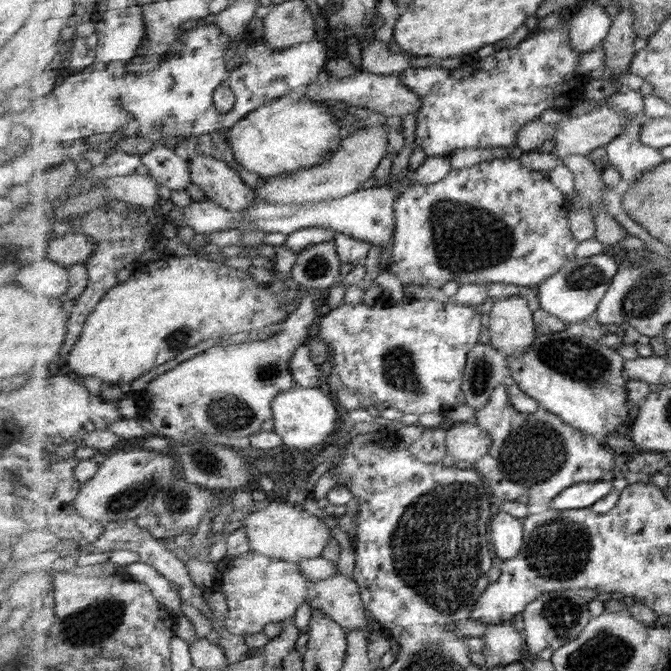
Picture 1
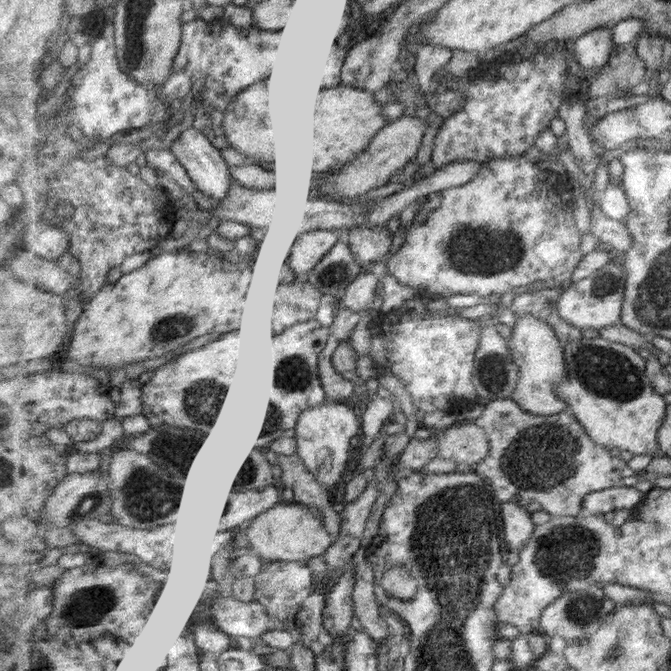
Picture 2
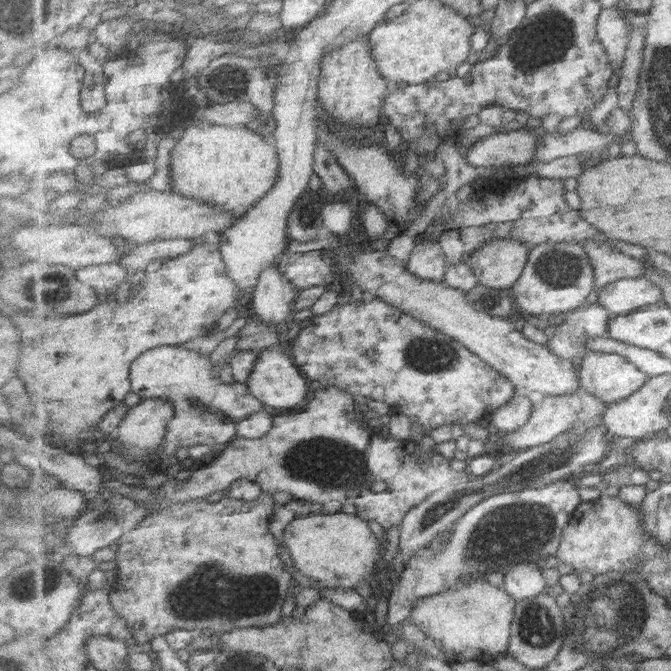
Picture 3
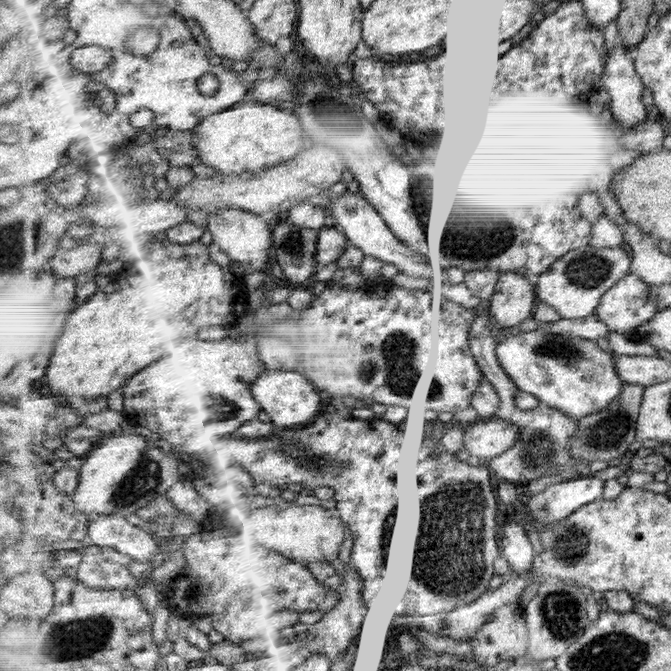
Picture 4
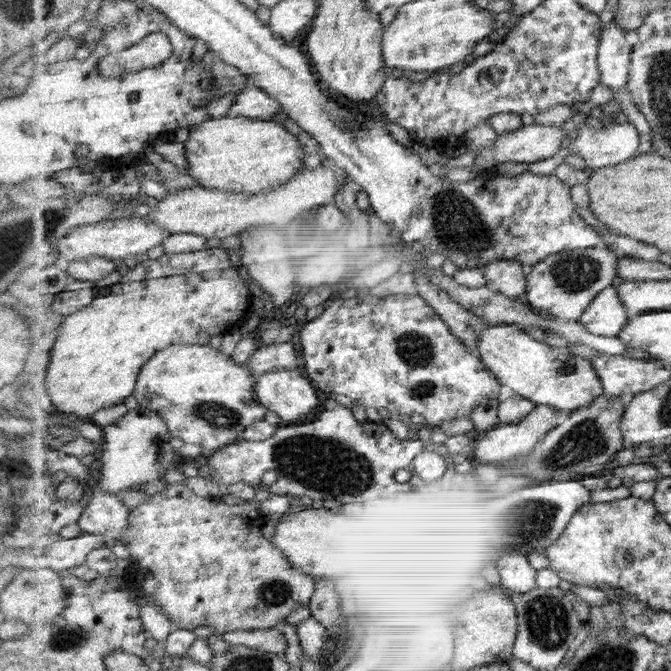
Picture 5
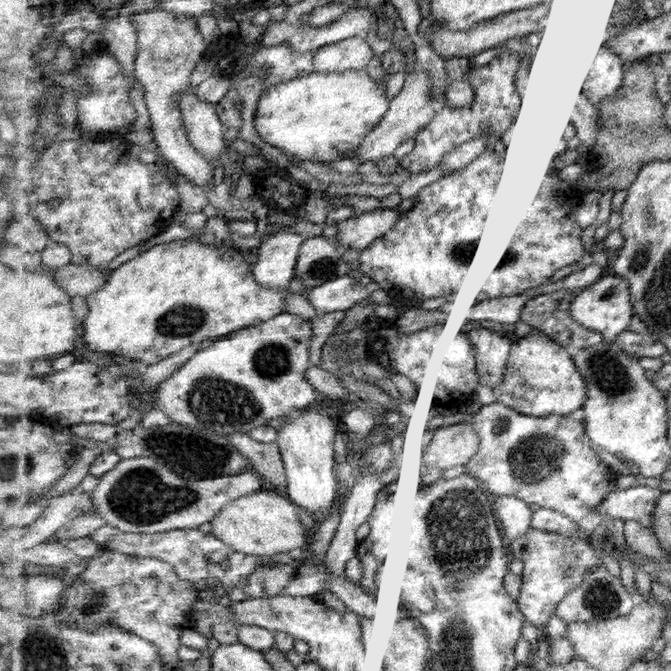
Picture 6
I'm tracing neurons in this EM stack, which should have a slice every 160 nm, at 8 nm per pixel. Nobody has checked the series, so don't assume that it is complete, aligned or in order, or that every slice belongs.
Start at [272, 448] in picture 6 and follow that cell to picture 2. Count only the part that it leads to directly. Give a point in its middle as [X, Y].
[294, 475]

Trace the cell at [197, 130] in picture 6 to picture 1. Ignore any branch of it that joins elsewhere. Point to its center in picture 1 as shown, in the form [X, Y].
[220, 182]

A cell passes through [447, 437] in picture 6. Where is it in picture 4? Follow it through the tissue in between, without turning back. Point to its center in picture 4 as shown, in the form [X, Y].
[486, 440]

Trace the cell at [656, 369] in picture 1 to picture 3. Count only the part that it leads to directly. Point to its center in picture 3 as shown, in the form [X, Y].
[607, 376]

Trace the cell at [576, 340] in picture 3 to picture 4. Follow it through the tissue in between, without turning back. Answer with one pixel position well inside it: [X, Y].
[628, 305]

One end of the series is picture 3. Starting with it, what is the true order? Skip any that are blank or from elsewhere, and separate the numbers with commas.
3, 5, 4, 1, 2, 6

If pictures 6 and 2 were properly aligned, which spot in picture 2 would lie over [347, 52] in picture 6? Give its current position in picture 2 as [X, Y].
[368, 58]

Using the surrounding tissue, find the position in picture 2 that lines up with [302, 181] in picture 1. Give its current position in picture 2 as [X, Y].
[317, 185]

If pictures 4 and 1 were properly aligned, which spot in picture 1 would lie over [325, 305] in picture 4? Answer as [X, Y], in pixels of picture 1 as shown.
[335, 312]

